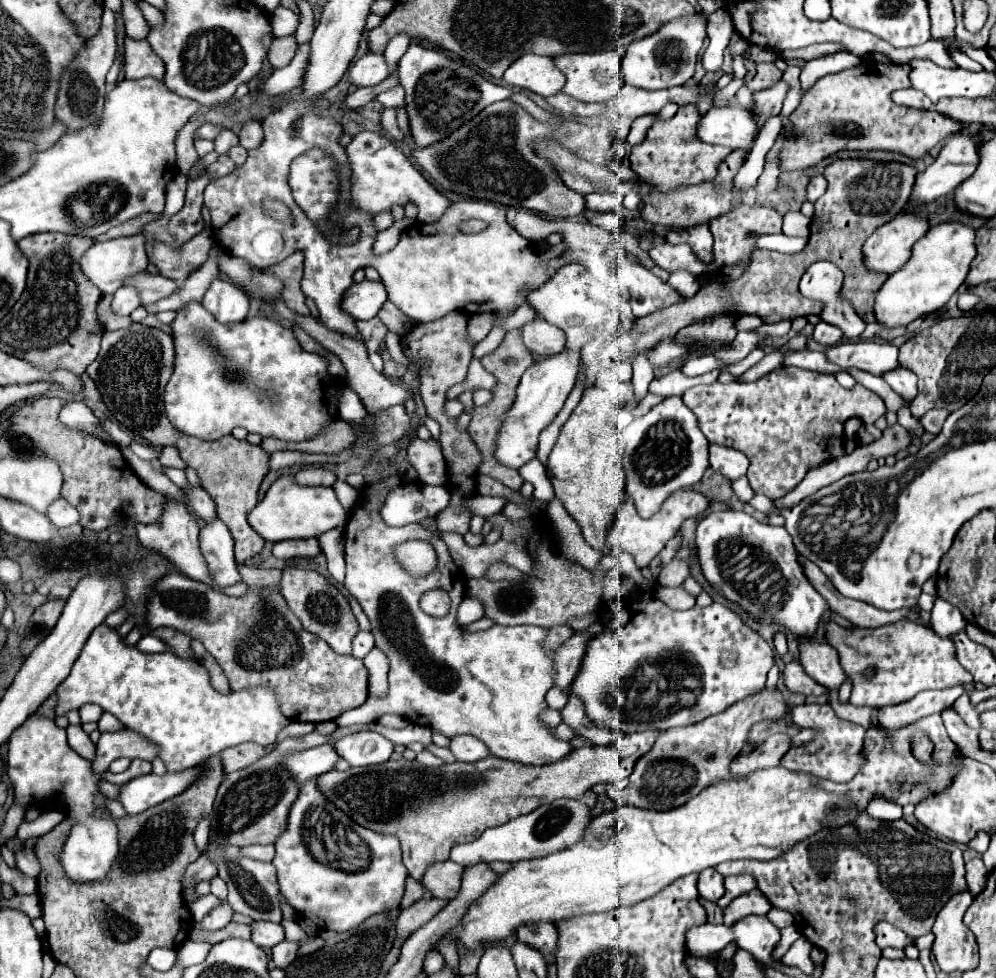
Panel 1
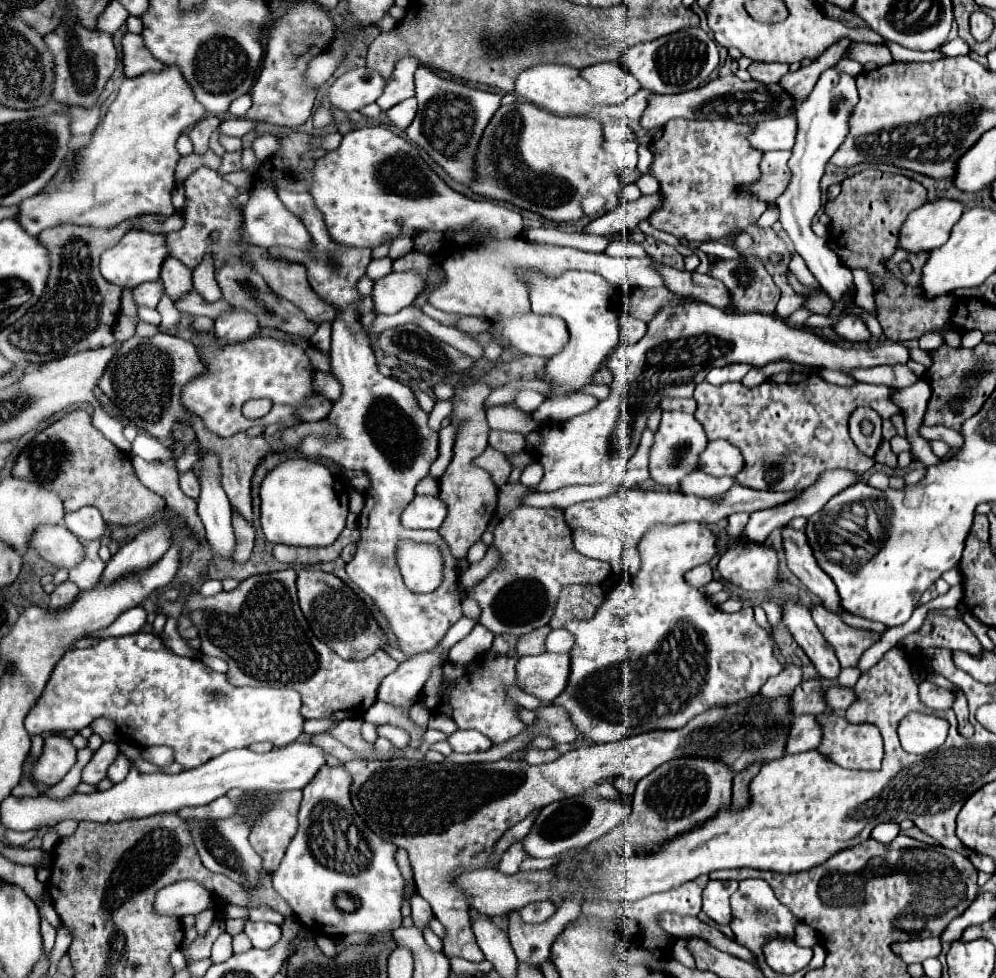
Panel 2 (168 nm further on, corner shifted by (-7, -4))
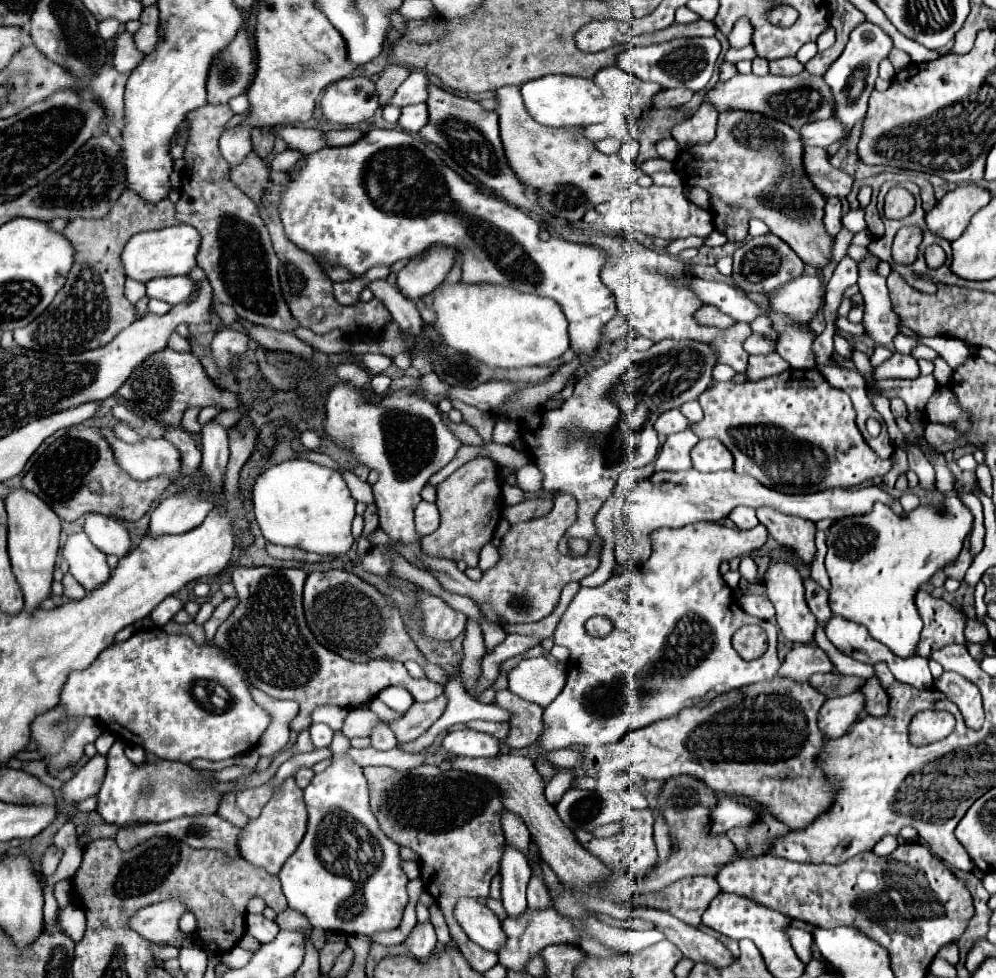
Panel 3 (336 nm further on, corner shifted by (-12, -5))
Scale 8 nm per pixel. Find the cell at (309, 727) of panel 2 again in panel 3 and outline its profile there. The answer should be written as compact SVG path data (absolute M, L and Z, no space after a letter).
M320 706L312 712L312 722L324 722L328 724L332 730L340 730L340 726L344 726L344 718L346 718L348 710L338 708L338 706Z

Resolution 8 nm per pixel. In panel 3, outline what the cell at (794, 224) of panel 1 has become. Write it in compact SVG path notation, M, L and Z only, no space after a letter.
M836 328L835 335L833 337L834 340L834 347L836 348L836 351L845 358L850 359L851 358L851 347L848 343L848 341L839 335L838 329Z

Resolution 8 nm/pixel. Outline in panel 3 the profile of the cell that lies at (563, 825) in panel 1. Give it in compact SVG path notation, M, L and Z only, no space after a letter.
M570 788L558 802L556 810L560 820L572 832L594 832L598 826L622 822L628 814L628 806L618 792L592 792L580 788Z

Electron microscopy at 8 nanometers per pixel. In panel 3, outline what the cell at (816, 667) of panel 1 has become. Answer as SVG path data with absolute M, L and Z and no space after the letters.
M776 560L768 568L764 584L766 584L768 598L776 608L776 622L778 622L784 638L794 642L794 644L796 642L814 642L814 632L816 632L818 622L816 622L814 614L810 612L810 608L804 600L804 584L802 584L798 572L790 564L786 564L782 560Z

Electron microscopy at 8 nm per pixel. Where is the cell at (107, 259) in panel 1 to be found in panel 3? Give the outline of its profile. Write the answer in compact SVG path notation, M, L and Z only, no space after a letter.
M188 224L134 234L134 238L128 240L128 244L124 246L124 252L120 256L126 278L138 280L138 282L148 282L152 278L188 274L196 266L198 244L200 244L200 234Z

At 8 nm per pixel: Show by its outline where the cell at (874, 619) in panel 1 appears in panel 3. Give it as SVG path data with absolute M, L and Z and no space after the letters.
M758 508L756 514L758 520L768 528L772 538L794 550L806 564L814 562L816 558L814 522L798 516L786 516L772 508Z

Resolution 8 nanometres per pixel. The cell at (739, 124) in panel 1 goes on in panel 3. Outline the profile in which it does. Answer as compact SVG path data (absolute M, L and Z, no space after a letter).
M834 118L824 120L824 122L812 122L812 124L800 128L800 138L802 138L804 146L810 144L810 146L822 146L822 148L826 148L828 144L832 144L840 136L842 136L842 130L834 122Z

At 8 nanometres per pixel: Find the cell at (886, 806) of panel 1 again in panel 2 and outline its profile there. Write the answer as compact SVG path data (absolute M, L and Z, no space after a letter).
M881 823L879 827L873 829L871 837L873 837L875 841L887 845L887 843L891 843L891 841L897 837L897 833L899 833L899 825L897 825L897 823Z

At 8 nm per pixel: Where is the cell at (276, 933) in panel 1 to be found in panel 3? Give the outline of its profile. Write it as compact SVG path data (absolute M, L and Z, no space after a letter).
M248 914L246 916L246 932L250 936L254 936L260 944L268 944L272 942L272 938L276 938L278 934L278 924L272 920L266 920L262 914Z

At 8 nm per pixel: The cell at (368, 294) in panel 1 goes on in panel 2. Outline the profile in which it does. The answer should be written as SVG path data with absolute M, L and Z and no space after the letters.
M391 271L387 277L375 281L373 303L375 313L397 313L403 307L411 305L419 293L423 293L423 277L417 271Z

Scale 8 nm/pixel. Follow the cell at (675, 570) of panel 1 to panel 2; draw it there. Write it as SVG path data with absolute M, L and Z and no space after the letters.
M699 565L699 567L691 569L685 575L685 579L693 587L703 587L703 585L707 585L713 579L713 569L711 569L711 565Z

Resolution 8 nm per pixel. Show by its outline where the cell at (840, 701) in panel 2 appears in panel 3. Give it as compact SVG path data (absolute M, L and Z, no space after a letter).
M878 678L866 680L866 684L860 688L860 694L864 694L864 712L872 716L884 716L888 712L888 694L880 686Z

